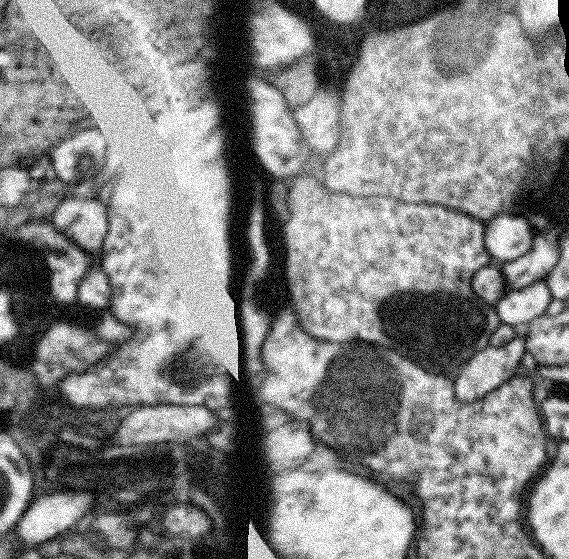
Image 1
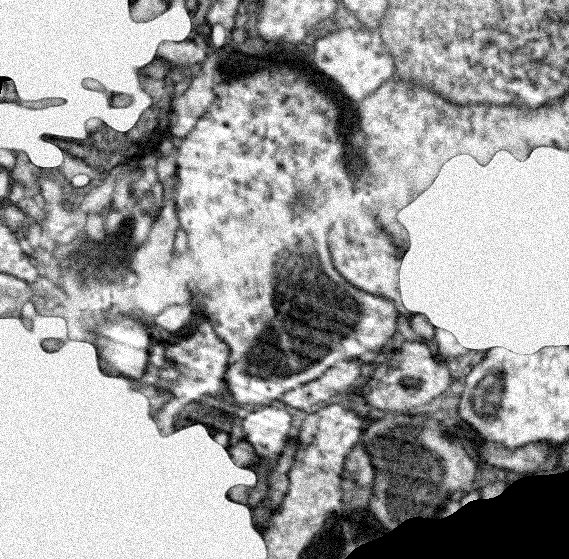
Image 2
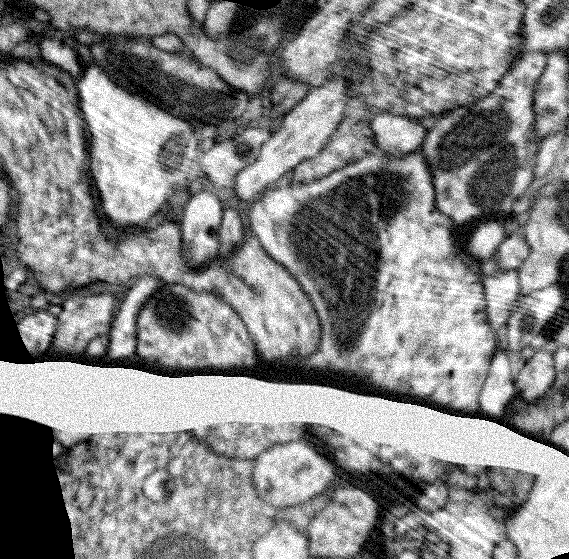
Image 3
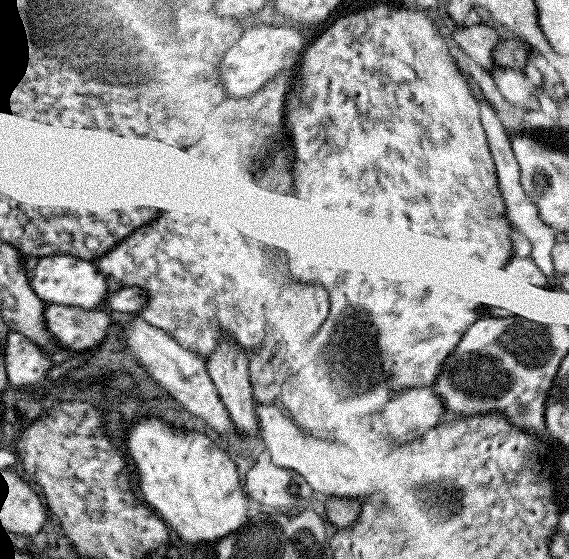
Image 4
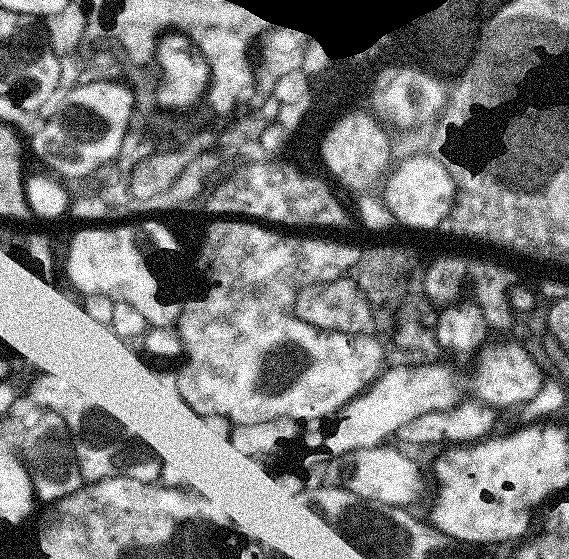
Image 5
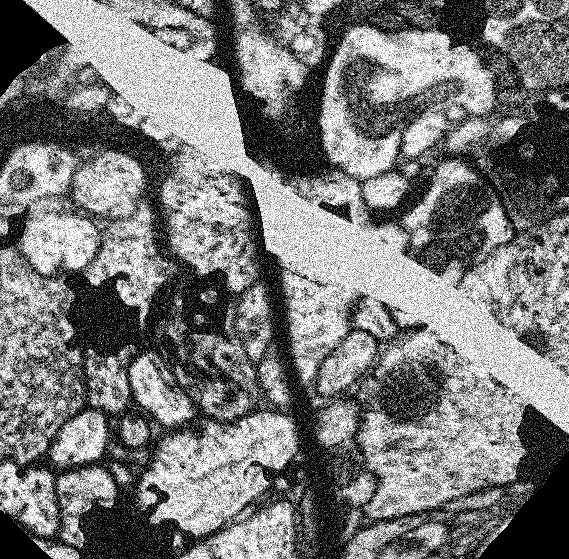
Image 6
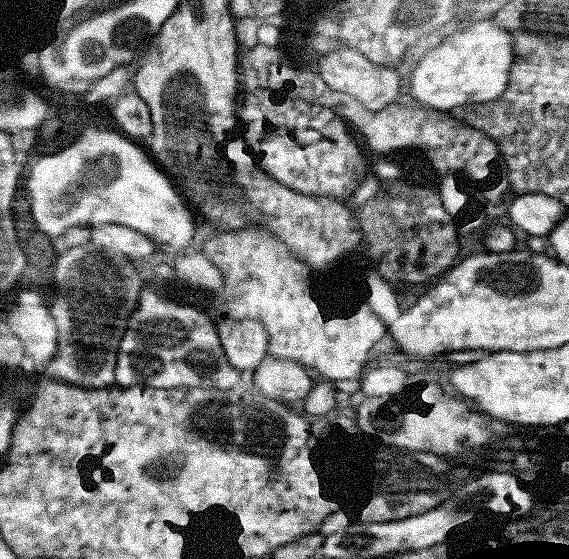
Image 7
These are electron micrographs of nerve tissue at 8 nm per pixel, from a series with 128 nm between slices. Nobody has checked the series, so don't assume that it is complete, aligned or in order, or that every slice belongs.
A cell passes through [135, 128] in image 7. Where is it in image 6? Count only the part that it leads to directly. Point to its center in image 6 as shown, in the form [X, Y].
[303, 42]

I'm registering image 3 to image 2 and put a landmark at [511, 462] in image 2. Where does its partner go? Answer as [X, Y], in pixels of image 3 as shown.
[153, 57]

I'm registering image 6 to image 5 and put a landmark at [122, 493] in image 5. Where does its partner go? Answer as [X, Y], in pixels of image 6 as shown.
[490, 278]

